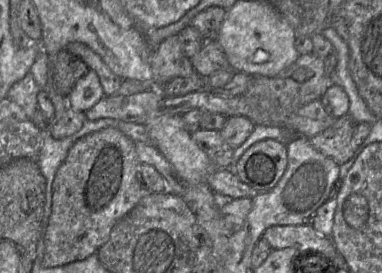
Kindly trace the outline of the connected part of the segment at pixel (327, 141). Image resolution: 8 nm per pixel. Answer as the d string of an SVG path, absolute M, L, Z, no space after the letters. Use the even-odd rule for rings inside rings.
M349 115L337 118L321 133L309 138L312 146L337 165L346 163L355 153L352 138L356 123Z

